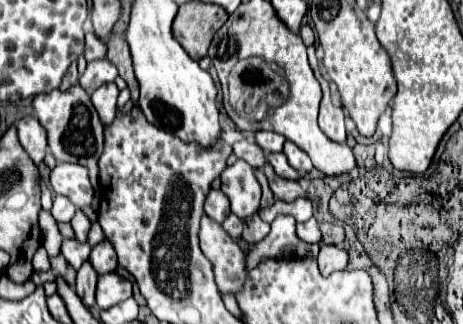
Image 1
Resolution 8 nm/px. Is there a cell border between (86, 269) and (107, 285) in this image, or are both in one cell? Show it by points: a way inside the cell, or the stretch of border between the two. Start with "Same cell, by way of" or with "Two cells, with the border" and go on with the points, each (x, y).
Two cells, with the border (96, 309), (95, 292), (99, 276)

